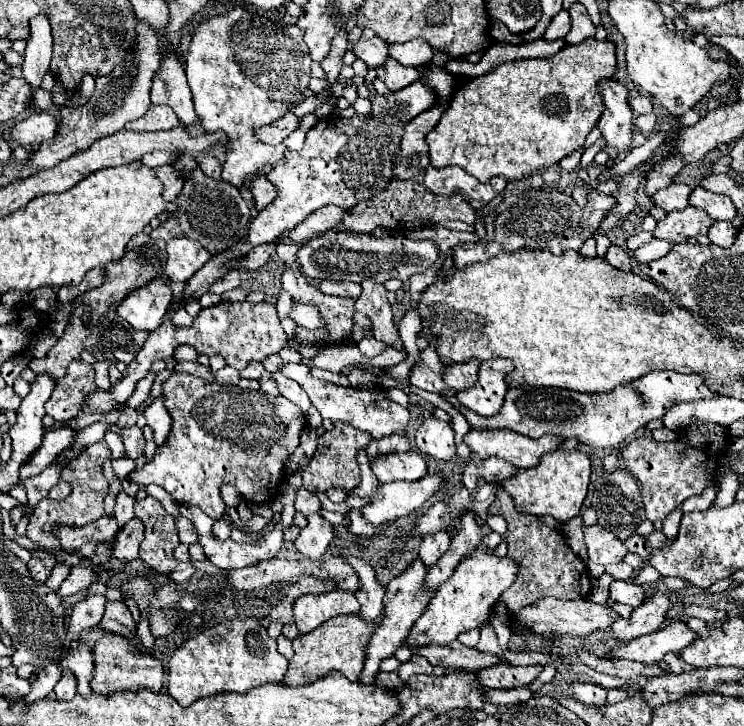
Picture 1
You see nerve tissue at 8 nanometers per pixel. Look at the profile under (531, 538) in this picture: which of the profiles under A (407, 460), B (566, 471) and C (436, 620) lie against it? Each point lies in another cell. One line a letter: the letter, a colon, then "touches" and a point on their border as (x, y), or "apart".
A: apart
B: touches (515, 508)
C: touches (516, 575)

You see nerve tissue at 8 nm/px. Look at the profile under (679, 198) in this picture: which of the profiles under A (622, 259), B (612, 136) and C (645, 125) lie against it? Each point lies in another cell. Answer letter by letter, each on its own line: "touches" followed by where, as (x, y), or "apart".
A: apart
B: apart
C: apart

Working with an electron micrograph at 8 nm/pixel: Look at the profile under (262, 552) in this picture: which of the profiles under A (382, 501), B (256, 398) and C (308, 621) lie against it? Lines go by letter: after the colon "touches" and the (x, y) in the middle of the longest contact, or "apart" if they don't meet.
A: apart
B: touches (200, 508)
C: apart

